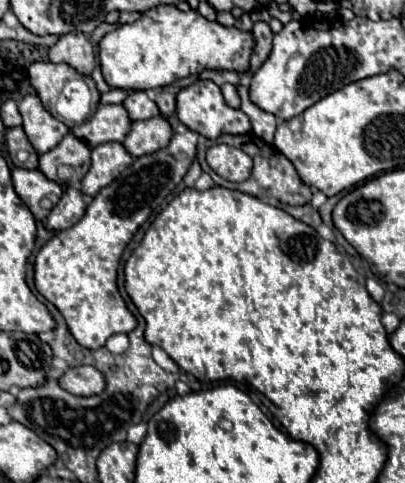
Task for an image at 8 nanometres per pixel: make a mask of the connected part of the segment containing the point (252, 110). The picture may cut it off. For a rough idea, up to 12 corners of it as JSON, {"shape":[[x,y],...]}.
{"shape":[[238,86],[254,134],[272,144],[276,116],[256,108],[246,86]]}

